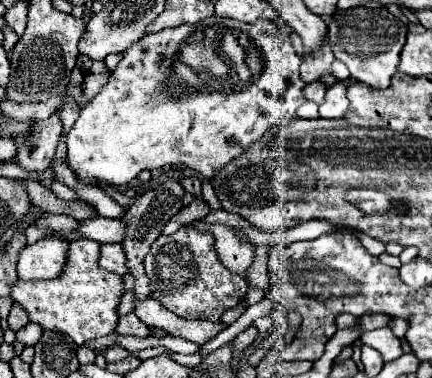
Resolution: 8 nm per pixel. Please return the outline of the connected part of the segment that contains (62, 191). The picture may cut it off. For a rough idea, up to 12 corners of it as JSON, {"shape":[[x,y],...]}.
{"shape":[[58,183],[50,185],[56,197],[64,201],[76,201],[78,199],[74,189]]}

